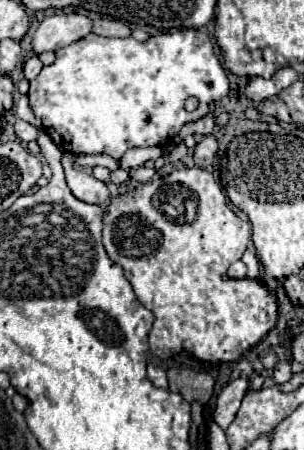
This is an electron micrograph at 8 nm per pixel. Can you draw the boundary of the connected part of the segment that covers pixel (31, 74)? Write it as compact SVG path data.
M33 55L33 57L29 57L27 61L25 61L25 65L23 65L23 71L25 71L25 77L31 81L31 79L35 79L35 75L39 75L39 71L43 69L43 63L39 61L39 57L37 55Z

